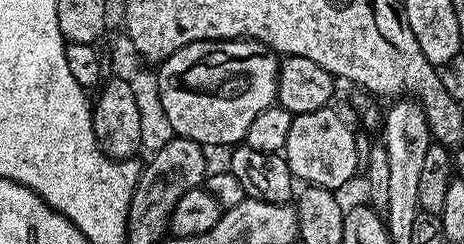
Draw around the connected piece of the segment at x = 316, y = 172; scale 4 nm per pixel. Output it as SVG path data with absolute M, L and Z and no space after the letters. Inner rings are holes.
M334 107L295 115L292 127L288 130L284 156L299 182L306 181L302 183L307 186L318 185L321 189L333 191L359 172L355 130L350 130L349 123Z

